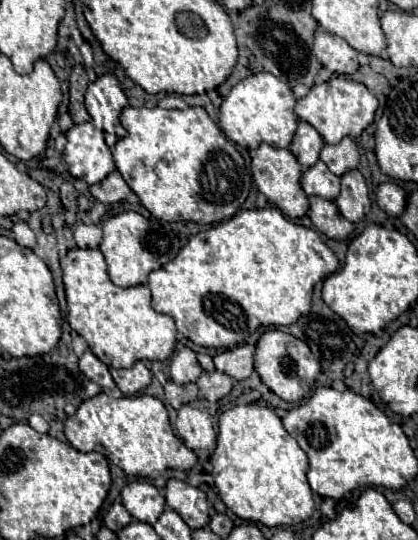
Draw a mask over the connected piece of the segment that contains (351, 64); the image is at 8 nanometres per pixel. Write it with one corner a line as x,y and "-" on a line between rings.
319,30
315,34
313,52
317,60
333,74
355,74
359,68
359,62
357,62
359,52
353,50
343,38
335,34

